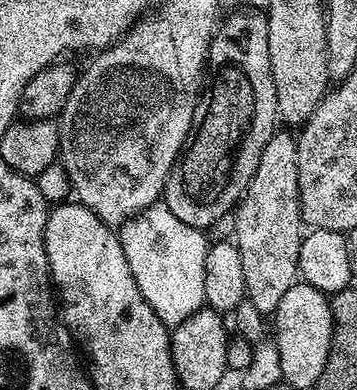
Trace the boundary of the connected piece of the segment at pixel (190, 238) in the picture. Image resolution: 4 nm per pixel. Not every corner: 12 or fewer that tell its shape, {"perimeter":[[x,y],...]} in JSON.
{"perimeter":[[155,203],[117,230],[168,327],[206,305],[207,234]]}

